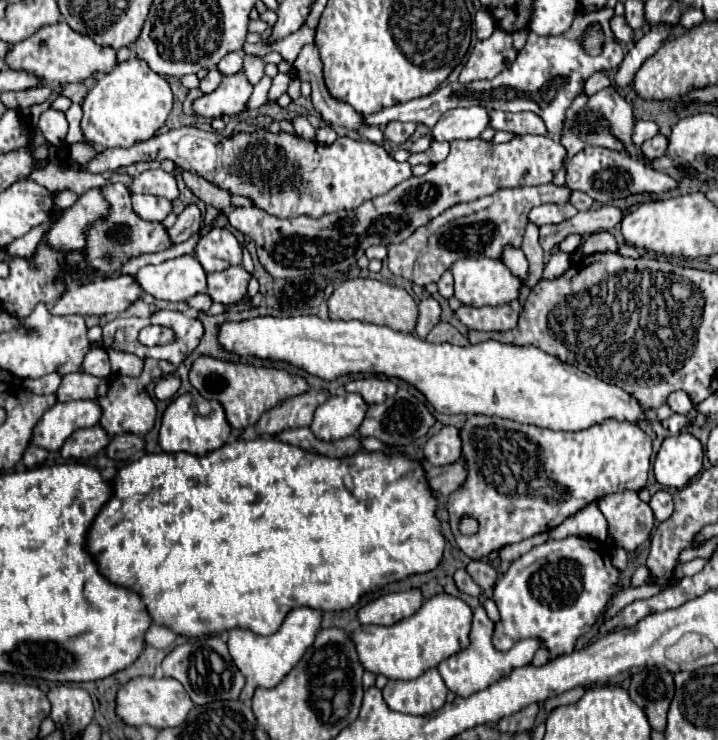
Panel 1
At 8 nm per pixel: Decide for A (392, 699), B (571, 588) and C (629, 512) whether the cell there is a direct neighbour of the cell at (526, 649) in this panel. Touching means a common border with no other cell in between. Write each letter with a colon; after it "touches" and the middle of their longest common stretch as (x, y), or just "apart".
A: touches (442, 678)
B: touches (514, 643)
C: apart

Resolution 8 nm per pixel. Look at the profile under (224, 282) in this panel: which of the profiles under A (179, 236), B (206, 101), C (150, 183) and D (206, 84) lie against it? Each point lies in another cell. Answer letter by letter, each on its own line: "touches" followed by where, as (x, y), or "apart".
A: apart
B: apart
C: apart
D: apart

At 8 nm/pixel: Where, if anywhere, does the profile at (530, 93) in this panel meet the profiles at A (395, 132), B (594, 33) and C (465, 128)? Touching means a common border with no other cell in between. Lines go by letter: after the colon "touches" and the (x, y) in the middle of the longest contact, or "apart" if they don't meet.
A: touches (400, 121)
B: touches (602, 40)
C: touches (459, 107)

